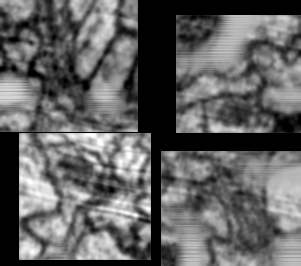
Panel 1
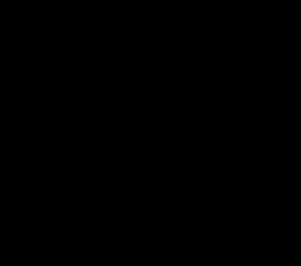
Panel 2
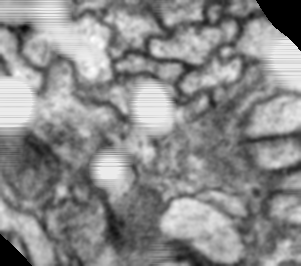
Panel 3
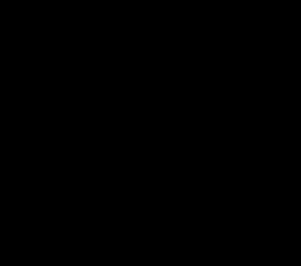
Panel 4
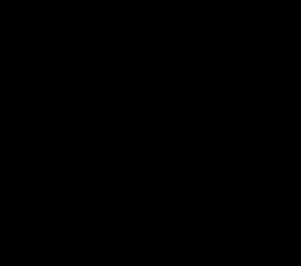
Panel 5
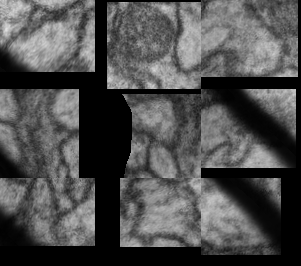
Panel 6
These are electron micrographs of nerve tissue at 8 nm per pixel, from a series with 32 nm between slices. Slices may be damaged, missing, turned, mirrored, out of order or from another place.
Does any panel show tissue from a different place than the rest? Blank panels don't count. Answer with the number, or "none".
none

